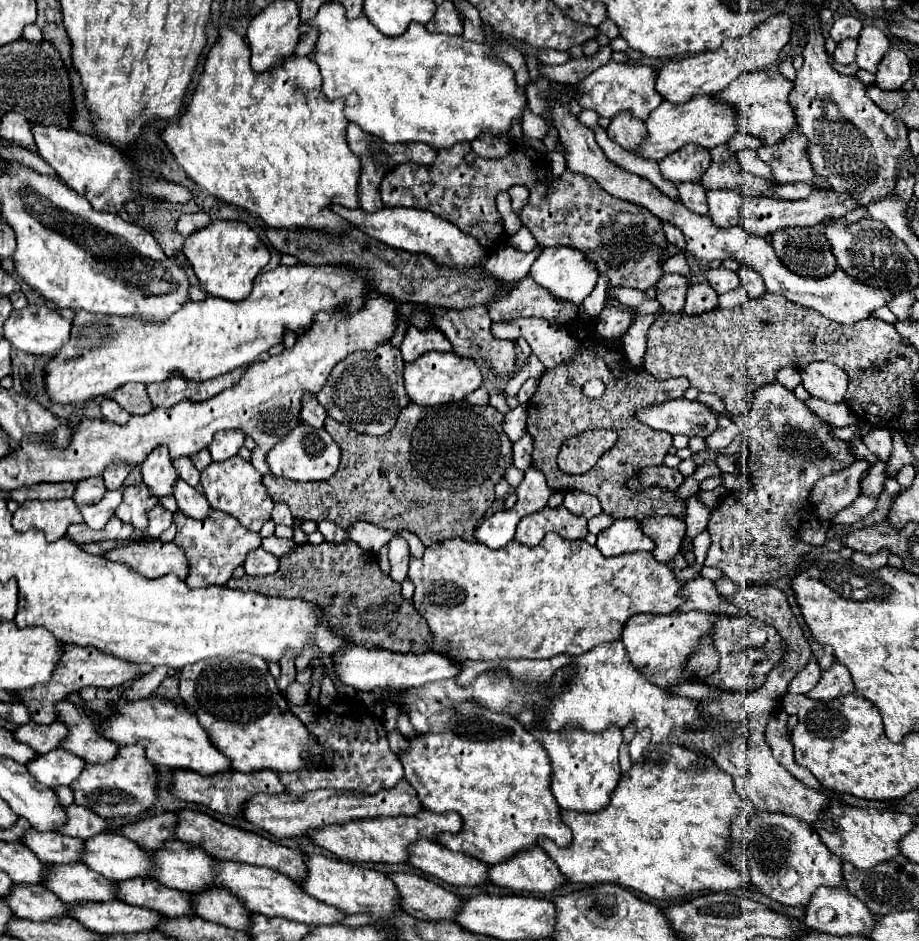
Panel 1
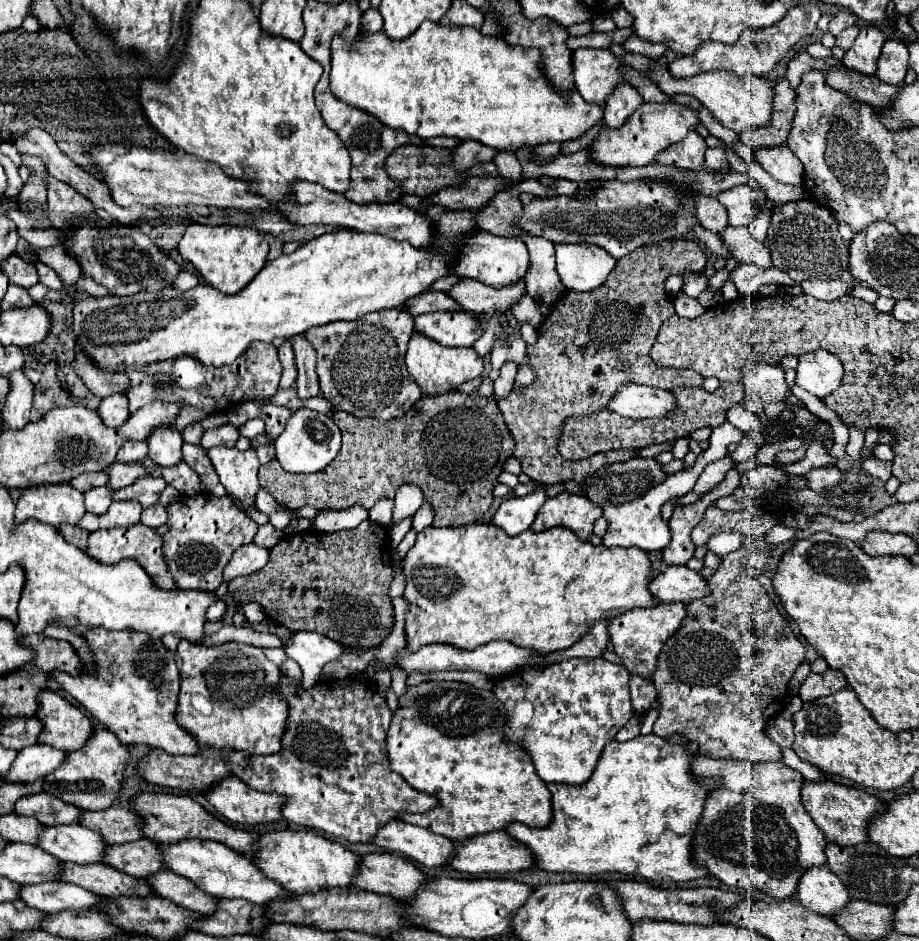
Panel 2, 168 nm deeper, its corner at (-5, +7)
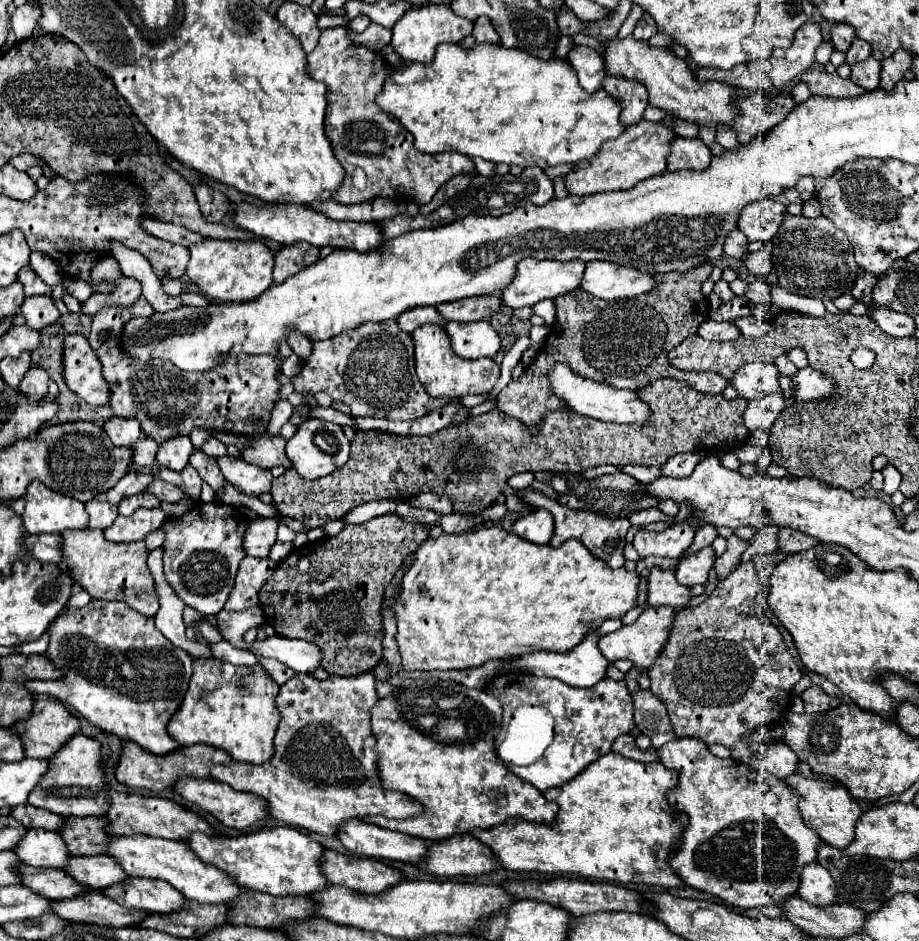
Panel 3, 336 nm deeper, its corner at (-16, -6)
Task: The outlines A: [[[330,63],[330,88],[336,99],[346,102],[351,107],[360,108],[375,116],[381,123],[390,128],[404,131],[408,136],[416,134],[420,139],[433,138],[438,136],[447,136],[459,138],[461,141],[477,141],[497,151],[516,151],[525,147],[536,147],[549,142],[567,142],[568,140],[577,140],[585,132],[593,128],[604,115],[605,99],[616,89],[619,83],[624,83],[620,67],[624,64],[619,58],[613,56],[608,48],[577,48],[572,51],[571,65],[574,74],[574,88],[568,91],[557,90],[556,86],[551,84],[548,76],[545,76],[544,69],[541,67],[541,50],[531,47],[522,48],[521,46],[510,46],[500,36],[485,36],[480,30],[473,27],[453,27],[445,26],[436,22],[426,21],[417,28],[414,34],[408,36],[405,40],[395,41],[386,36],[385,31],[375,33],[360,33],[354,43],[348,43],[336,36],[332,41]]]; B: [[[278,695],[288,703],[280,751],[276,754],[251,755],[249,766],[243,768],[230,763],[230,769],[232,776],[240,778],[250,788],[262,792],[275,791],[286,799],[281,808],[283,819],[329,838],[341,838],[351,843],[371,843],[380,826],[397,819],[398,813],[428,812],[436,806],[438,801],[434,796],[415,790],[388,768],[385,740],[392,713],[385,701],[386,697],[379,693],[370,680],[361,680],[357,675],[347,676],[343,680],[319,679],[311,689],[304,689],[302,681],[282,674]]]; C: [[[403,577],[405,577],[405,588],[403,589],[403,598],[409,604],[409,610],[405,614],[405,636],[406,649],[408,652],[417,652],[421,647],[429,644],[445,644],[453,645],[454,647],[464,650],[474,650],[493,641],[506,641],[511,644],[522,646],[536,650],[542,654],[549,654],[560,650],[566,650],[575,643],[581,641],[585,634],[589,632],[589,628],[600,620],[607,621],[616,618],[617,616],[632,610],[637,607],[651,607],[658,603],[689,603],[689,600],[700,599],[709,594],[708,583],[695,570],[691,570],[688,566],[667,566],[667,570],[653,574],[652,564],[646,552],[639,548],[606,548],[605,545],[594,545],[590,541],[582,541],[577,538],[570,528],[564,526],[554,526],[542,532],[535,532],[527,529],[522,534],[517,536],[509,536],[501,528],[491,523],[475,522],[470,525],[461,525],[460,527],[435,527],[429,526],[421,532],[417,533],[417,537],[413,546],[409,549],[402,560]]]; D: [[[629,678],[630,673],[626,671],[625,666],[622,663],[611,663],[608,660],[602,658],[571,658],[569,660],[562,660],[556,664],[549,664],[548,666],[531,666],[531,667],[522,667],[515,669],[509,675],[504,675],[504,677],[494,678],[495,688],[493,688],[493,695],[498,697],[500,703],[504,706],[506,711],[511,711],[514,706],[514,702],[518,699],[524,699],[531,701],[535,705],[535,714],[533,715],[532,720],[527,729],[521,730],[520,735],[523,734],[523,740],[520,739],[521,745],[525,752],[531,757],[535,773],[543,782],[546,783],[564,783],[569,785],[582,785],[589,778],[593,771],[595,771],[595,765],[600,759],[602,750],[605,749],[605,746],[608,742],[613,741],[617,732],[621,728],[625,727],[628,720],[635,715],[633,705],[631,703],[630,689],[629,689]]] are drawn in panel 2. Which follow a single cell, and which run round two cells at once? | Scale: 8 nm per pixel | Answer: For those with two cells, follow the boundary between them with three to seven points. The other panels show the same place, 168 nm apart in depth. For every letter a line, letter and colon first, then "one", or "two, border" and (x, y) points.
A: two, border (575, 86), (575, 89), (584, 99), (598, 103), (603, 107)
B: one
C: two, border (654, 575), (648, 582), (648, 591), (658, 602)
D: one

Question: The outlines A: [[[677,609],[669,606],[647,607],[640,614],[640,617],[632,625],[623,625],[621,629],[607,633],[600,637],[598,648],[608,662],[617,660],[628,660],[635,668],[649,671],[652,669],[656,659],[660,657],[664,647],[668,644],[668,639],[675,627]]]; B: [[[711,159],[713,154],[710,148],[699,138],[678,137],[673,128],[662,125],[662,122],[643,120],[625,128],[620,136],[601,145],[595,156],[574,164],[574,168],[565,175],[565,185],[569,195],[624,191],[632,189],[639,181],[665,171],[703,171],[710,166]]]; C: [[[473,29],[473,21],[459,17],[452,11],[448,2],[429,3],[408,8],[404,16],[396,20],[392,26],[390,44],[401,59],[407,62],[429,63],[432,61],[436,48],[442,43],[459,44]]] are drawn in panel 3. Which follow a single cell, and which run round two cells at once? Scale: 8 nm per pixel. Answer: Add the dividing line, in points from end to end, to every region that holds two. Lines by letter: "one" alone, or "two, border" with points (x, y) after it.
A: one
B: two, border (676, 136), (671, 143), (671, 151), (666, 160), (667, 170)
C: one

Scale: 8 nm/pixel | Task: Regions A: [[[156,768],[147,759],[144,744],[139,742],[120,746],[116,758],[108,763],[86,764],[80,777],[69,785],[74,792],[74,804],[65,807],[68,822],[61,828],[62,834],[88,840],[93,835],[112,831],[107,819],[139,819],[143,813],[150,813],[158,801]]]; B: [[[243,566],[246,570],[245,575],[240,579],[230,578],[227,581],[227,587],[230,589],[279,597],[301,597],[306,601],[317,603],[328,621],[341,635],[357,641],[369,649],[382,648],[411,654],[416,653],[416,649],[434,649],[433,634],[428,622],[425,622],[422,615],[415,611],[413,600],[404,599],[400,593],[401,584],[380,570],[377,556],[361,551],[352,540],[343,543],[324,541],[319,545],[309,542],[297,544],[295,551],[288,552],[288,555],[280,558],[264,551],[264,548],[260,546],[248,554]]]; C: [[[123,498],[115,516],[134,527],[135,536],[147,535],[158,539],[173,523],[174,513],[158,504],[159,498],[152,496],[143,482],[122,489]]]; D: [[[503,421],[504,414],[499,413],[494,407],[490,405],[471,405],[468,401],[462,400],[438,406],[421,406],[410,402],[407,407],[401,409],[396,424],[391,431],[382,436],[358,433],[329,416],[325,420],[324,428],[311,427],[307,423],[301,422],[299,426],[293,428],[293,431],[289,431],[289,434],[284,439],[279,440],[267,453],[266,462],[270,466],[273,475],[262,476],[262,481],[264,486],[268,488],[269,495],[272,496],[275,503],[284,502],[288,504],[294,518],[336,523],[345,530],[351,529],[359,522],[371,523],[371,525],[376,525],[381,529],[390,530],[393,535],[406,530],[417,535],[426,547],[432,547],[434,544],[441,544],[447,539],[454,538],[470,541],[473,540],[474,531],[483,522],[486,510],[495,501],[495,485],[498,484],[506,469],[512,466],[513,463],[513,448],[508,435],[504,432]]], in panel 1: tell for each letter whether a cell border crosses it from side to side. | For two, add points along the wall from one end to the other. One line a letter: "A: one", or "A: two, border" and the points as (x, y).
A: two, border (74, 804), (94, 810), (106, 819)
B: two, border (279, 558), (279, 566), (273, 573), (260, 575), (246, 574)
C: two, border (158, 505), (156, 504), (147, 513), (147, 526), (139, 532), (136, 531)
D: two, border (324, 428), (340, 449), (338, 467), (329, 478), (319, 481), (299, 481), (273, 475)

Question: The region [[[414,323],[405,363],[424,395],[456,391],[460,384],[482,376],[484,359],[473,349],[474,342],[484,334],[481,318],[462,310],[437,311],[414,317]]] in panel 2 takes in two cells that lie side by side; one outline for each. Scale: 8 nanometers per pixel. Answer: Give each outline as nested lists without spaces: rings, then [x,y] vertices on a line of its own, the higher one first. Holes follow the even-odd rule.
[[[462,310],[420,314],[414,323],[414,331],[448,347],[473,347],[484,334],[481,318]]]
[[[413,331],[408,342],[405,363],[410,376],[423,391],[424,395],[445,394],[456,391],[460,384],[480,378],[483,373],[484,359],[473,347],[443,346],[425,335]]]

